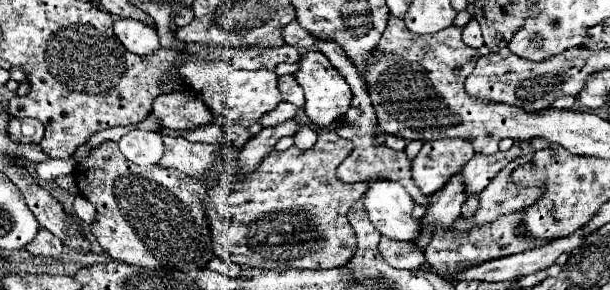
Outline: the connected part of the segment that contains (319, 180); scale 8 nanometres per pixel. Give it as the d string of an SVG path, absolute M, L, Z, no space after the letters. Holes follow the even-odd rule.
M227 123L222 128L227 134L225 144L197 144L183 136L163 134L165 154L159 160L159 166L175 168L199 178L209 170L215 172L217 148L223 148L223 154L229 158L227 166L219 166L217 184L209 190L207 200L215 254L241 266L267 270L323 270L343 266L353 256L357 244L347 212L367 188L367 182L343 184L341 180L335 180L335 168L351 152L351 142L339 138L331 130L321 130L313 148L299 150L297 146L291 146L285 152L273 152L271 156L265 156L263 164L251 176L235 182L235 160L239 148L243 148L251 134L247 132L247 124ZM225 172L229 174L227 178L223 178Z

